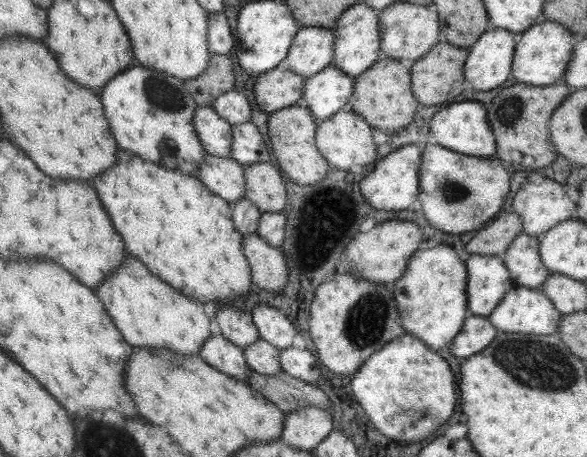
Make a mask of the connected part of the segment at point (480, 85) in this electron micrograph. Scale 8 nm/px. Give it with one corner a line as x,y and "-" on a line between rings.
488,28
469,47
463,66
467,88
493,90
508,80
516,35
500,28

